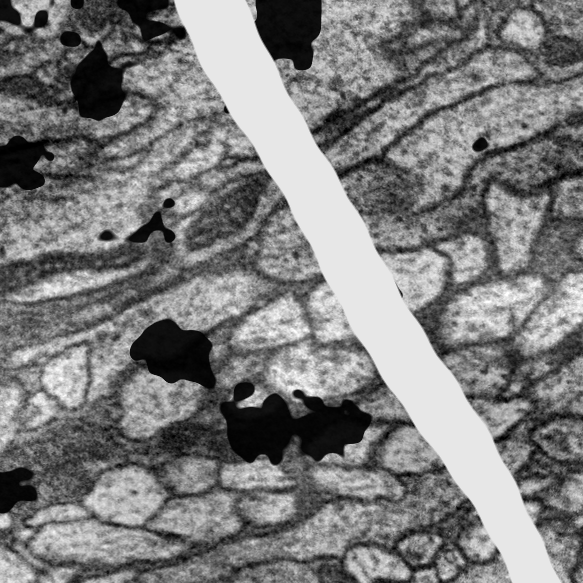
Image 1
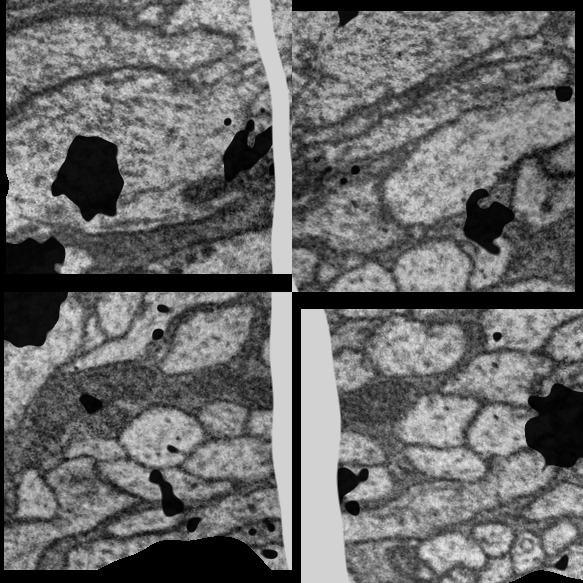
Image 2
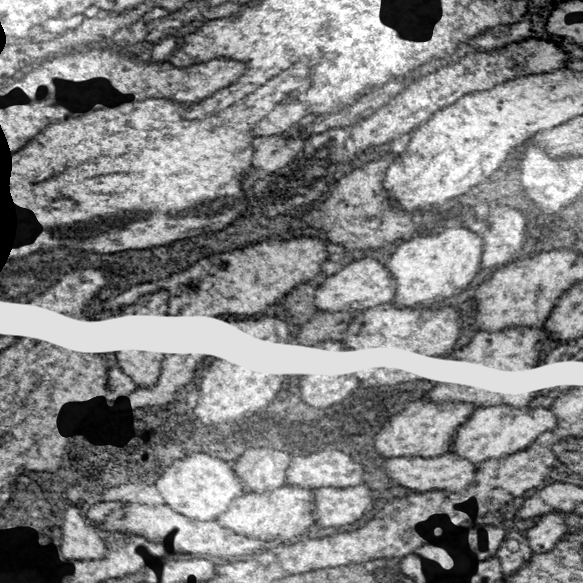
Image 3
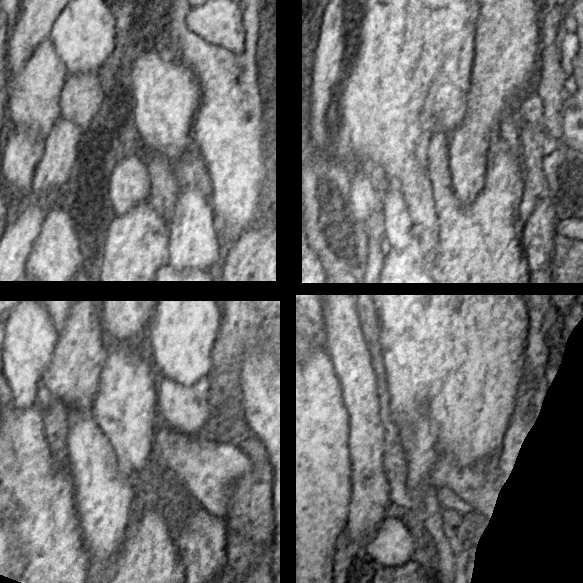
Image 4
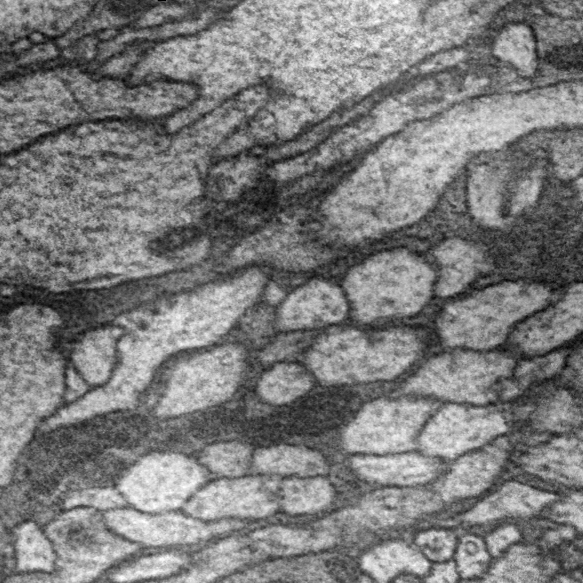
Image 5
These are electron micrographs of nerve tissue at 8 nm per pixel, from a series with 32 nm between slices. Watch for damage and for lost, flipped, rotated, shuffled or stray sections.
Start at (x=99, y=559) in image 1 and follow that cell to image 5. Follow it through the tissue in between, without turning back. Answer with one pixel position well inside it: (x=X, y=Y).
(x=170, y=529)

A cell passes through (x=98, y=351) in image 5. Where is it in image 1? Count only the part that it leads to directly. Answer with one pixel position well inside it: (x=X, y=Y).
(x=65, y=377)

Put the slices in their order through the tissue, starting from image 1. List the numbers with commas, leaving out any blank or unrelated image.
1, 4, 3, 2, 5

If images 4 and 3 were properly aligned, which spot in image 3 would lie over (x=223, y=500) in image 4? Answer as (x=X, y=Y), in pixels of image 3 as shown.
(x=576, y=167)

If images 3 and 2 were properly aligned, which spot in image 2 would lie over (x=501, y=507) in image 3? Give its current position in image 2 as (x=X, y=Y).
(x=512, y=505)

